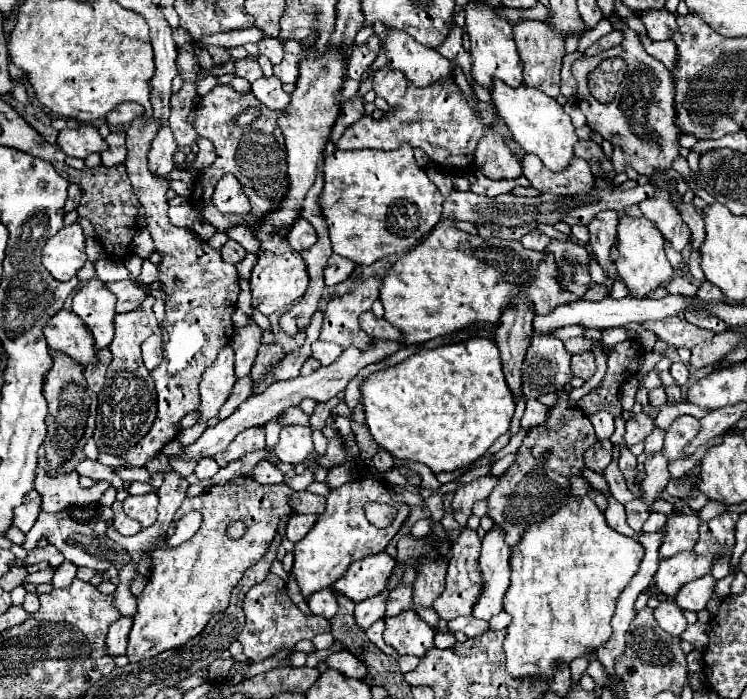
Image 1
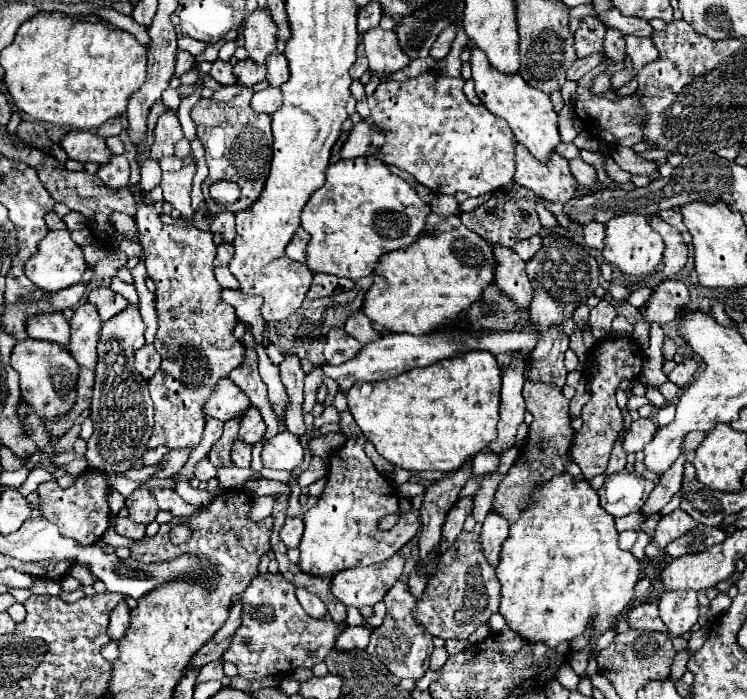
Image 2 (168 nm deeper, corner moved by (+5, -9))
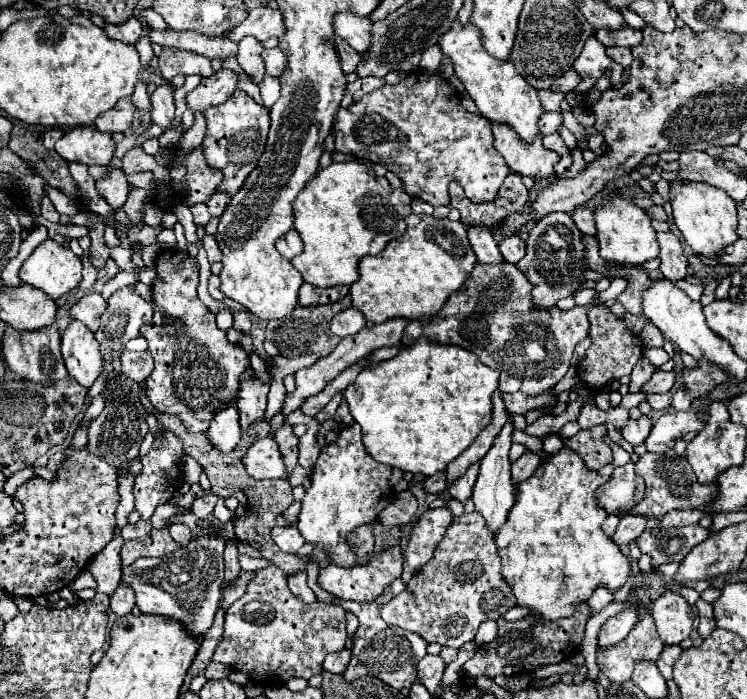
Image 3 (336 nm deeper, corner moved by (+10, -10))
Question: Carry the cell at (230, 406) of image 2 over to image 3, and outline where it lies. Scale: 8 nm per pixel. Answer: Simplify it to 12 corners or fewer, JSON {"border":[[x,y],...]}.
{"border":[[238,408],[220,410],[208,428],[208,440],[230,452],[240,440]]}

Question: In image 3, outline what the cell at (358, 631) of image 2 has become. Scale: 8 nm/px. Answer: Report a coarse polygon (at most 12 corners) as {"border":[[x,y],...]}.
{"border":[[350,650],[328,654],[322,668],[344,674],[350,662]]}

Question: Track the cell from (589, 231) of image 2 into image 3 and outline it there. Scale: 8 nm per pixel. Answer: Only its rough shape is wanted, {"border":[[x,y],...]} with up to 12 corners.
{"border":[[588,206],[572,212],[582,234],[596,234],[594,214]]}

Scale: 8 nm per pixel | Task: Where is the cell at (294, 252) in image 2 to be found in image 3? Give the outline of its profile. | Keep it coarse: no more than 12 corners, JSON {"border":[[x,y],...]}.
{"border":[[296,230],[276,240],[284,258],[292,260],[302,252],[302,240]]}

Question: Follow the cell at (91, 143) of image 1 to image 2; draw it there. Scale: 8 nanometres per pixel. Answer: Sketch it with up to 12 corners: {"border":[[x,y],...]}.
{"border":[[71,131],[59,145],[69,159],[107,163],[105,139]]}

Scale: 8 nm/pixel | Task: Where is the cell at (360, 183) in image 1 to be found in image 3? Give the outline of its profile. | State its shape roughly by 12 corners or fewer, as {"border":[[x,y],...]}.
{"border":[[332,162],[294,200],[304,282],[350,286],[412,198]]}

